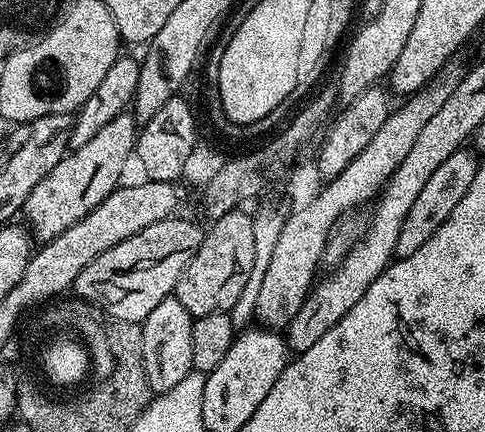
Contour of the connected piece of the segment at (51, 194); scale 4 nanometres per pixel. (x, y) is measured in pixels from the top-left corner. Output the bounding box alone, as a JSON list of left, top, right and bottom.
[24,114,138,241]

